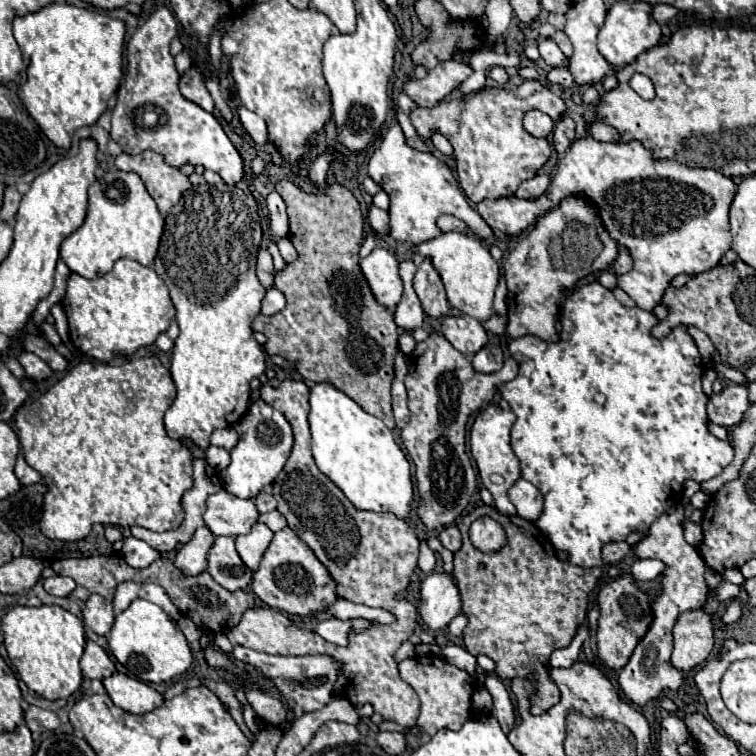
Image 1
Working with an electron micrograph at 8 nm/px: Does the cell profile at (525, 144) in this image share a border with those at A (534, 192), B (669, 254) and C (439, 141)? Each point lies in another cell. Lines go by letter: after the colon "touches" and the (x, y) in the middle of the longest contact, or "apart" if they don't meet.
A: touches (524, 181)
B: touches (493, 198)
C: touches (445, 136)

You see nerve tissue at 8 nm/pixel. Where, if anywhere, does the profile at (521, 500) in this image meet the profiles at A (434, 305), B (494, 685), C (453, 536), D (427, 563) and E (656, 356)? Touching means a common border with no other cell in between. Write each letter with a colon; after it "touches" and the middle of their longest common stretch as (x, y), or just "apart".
A: apart
B: apart
C: apart
D: apart
E: touches (540, 491)

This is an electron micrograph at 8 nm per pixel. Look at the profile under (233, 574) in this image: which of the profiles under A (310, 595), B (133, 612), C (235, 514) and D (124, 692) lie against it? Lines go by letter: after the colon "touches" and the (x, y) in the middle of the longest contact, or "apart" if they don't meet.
A: touches (251, 581)
B: apart
C: touches (225, 535)
D: apart

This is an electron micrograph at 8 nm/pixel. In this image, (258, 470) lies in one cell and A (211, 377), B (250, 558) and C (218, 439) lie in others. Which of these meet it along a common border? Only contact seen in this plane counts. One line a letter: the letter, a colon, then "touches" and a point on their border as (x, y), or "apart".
A: touches (243, 415)
B: apart
C: touches (238, 437)

